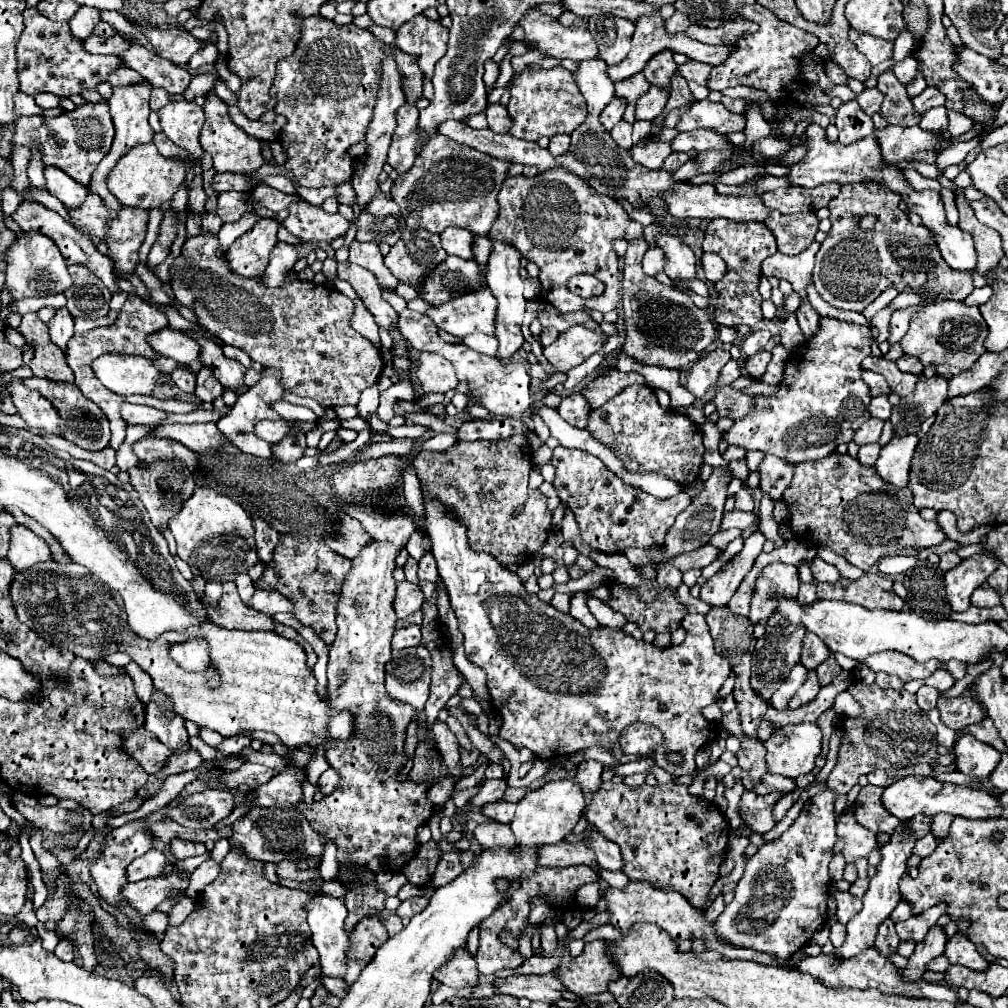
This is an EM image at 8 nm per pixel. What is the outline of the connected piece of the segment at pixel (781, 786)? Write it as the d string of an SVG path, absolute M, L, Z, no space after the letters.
M765 774L765 776L761 778L761 784L755 786L755 792L757 792L757 794L771 794L773 790L785 790L785 794L787 794L787 792L791 792L791 790L795 790L795 788L797 788L795 780L781 778L779 774Z

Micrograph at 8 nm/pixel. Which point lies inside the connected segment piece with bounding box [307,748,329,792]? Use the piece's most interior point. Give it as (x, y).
(317, 766)

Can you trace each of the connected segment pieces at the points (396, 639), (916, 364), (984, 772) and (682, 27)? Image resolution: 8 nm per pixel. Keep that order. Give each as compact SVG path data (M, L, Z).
M407 626L401 630L395 630L391 646L393 648L411 648L411 646L419 646L421 644L421 628L419 626Z
M907 354L897 360L897 366L899 366L899 370L911 372L911 374L921 374L921 372L923 372L921 360L919 360L919 358L913 358L913 356L907 356Z
M961 734L955 742L955 756L959 772L987 778L995 770L1001 752L993 750L993 746L985 746L985 742L977 742L977 738L969 738L969 734Z
M675 12L675 14L665 22L665 30L669 30L671 34L675 34L675 32L685 32L689 24L691 24L691 22L689 22L689 18L687 18L685 14Z

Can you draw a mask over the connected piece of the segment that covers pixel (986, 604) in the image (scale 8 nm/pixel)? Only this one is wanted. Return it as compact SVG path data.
M985 582L985 584L981 584L981 586L973 592L971 604L973 604L973 606L979 606L979 608L995 608L995 606L1001 604L1001 598L999 598L997 590L991 588L991 586Z

